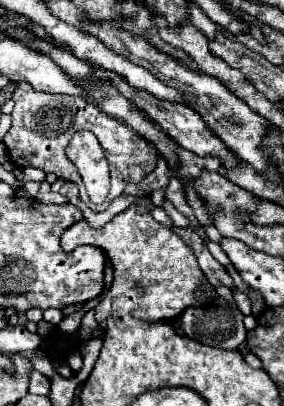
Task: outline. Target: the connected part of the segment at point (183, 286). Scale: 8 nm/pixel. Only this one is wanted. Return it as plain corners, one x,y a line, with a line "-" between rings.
131,204
125,212
117,214
109,224
105,224
103,228
93,228
87,220
75,222
71,228
67,228
67,232
61,236
61,246
63,250
75,250
81,244
89,244
89,246
99,246
103,250
107,250
107,254
111,256
113,262
113,284
111,286
141,286
143,288
142,298
137,309
133,312
133,316
137,317
137,311
143,311
143,320
155,322
155,320
173,320
179,314
183,314
183,310
187,310
189,306
209,306
215,298
215,286
209,284
209,280
205,278
203,270
197,264
197,258
193,254
193,250
169,228
159,224
149,212
139,210
135,204

